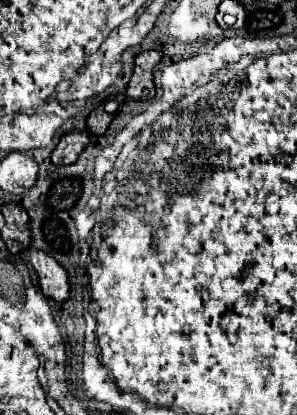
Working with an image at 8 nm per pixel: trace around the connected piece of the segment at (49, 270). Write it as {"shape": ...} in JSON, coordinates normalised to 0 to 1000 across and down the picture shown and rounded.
{"shape":[[[108,598],[81,602],[67,617],[114,641],[114,651],[128,660],[135,699],[155,718],[175,718],[175,723],[195,723],[195,728],[229,718],[229,708],[236,708],[229,660],[175,617],[162,617],[155,607],[108,602]]]}

